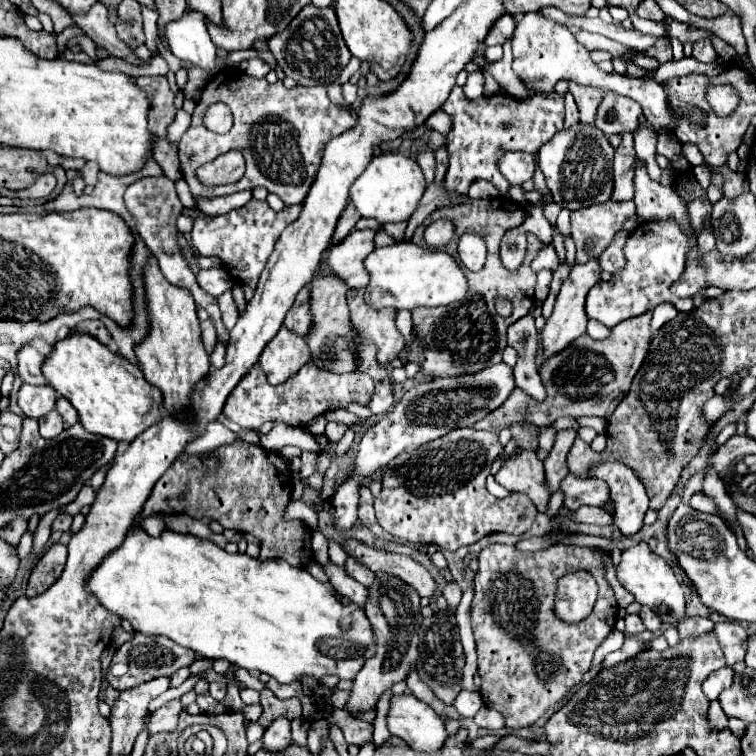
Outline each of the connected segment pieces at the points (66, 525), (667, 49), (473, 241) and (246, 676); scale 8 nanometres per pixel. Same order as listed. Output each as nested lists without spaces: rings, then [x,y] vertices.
[[[59,514],[51,526],[53,532],[69,532],[71,530],[71,524],[73,524],[73,516],[65,516],[65,514]]]
[[[657,44],[651,50],[647,50],[645,54],[659,58],[659,62],[667,62],[667,60],[671,60],[671,44]]]
[[[466,233],[459,238],[457,252],[461,262],[471,270],[479,272],[487,258],[487,246],[479,235]]]
[[[239,668],[239,670],[235,672],[235,678],[237,678],[245,688],[253,688],[253,690],[263,690],[263,688],[265,688],[265,684],[261,684],[257,678],[253,678],[245,668]]]

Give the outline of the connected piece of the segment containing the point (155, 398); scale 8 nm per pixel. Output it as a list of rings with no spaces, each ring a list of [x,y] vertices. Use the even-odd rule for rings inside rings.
[[[71,334],[59,340],[43,366],[43,374],[49,384],[75,406],[83,428],[91,434],[117,442],[133,442],[141,432],[163,418],[159,412],[163,404],[161,390],[145,382],[139,366],[107,350],[93,336]]]

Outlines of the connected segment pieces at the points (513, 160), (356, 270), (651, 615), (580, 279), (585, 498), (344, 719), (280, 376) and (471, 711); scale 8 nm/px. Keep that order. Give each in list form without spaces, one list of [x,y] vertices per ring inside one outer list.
[[[525,152],[503,154],[499,168],[501,168],[501,174],[509,180],[509,184],[523,184],[523,182],[531,180],[535,174],[533,156],[525,154]]]
[[[371,228],[355,230],[341,244],[325,252],[325,262],[351,288],[363,288],[369,284],[369,272],[363,260],[375,250],[375,234],[377,230]]]
[[[643,606],[641,608],[641,614],[639,614],[641,618],[643,618],[643,622],[645,622],[645,626],[647,626],[647,630],[651,630],[651,632],[655,632],[655,630],[659,630],[659,626],[661,626],[661,618],[649,608],[649,606]]]
[[[591,260],[587,264],[577,264],[569,278],[565,280],[565,284],[561,286],[561,292],[557,296],[553,314],[547,318],[545,328],[541,330],[541,346],[543,346],[543,360],[559,354],[561,350],[565,350],[575,338],[579,338],[581,334],[585,334],[585,326],[587,326],[587,314],[585,314],[585,296],[587,292],[601,280],[599,278],[601,268],[597,266],[597,260]]]
[[[567,476],[561,482],[561,490],[565,492],[565,508],[577,510],[581,506],[605,506],[609,500],[609,488],[603,480]]]
[[[333,710],[329,720],[343,730],[343,736],[349,744],[363,746],[373,736],[373,724],[369,724],[365,720],[359,720],[359,718],[349,718],[349,714],[345,710]]]
[[[281,326],[277,336],[259,356],[259,366],[271,384],[283,384],[309,362],[309,346],[303,336]]]
[[[462,690],[455,699],[453,705],[463,717],[473,718],[484,705],[482,698],[463,698],[465,690]]]

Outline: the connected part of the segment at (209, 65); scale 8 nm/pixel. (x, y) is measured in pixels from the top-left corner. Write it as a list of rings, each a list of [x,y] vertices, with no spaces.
[[[187,10],[181,18],[171,20],[165,26],[165,38],[169,42],[171,52],[177,58],[201,66],[205,70],[217,72],[215,66],[217,48],[209,38],[207,22],[201,12]]]

